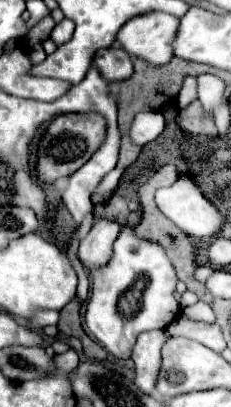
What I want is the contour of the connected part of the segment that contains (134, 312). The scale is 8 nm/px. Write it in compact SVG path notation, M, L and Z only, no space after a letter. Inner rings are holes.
M122 227L114 243L112 261L104 269L94 271L92 277L92 297L86 305L84 315L86 327L96 337L96 341L114 357L128 359L140 333L166 329L170 321L174 321L180 313L180 305L172 295L176 289L176 273L172 269L172 263L168 261L160 245L138 239L132 227ZM140 279L144 279L142 291L134 287ZM120 307L128 307L128 313Z

